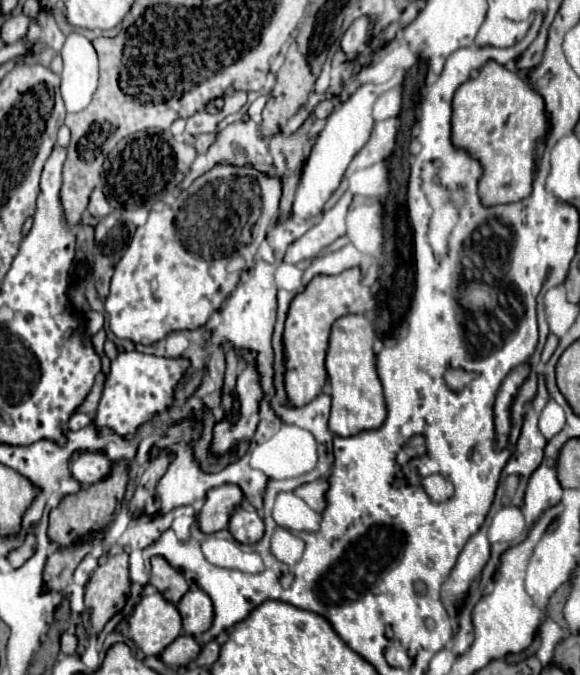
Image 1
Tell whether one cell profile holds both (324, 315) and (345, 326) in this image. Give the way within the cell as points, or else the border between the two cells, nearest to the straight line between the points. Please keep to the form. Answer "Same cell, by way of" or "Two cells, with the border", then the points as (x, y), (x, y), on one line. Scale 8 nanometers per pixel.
Two cells, with the border (328, 386), (326, 355), (328, 352), (329, 338), (332, 325), (339, 318), (341, 318), (341, 316), (346, 316), (347, 314), (362, 314), (369, 316)

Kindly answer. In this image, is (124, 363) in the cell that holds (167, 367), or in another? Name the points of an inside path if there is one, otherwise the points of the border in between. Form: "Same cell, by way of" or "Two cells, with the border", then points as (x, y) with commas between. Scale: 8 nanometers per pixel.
Same cell, by way of (145, 363)

